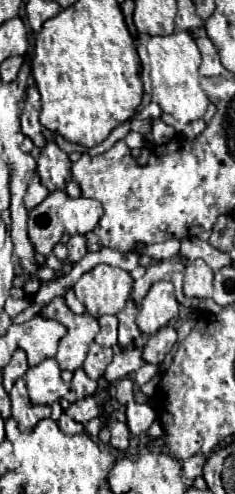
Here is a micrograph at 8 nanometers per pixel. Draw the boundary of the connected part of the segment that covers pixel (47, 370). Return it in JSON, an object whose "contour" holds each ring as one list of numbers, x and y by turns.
{"contour":[[45,358,41,364,25,372,29,398,33,404,53,404,61,400,69,386,61,380,61,370,53,358]]}

